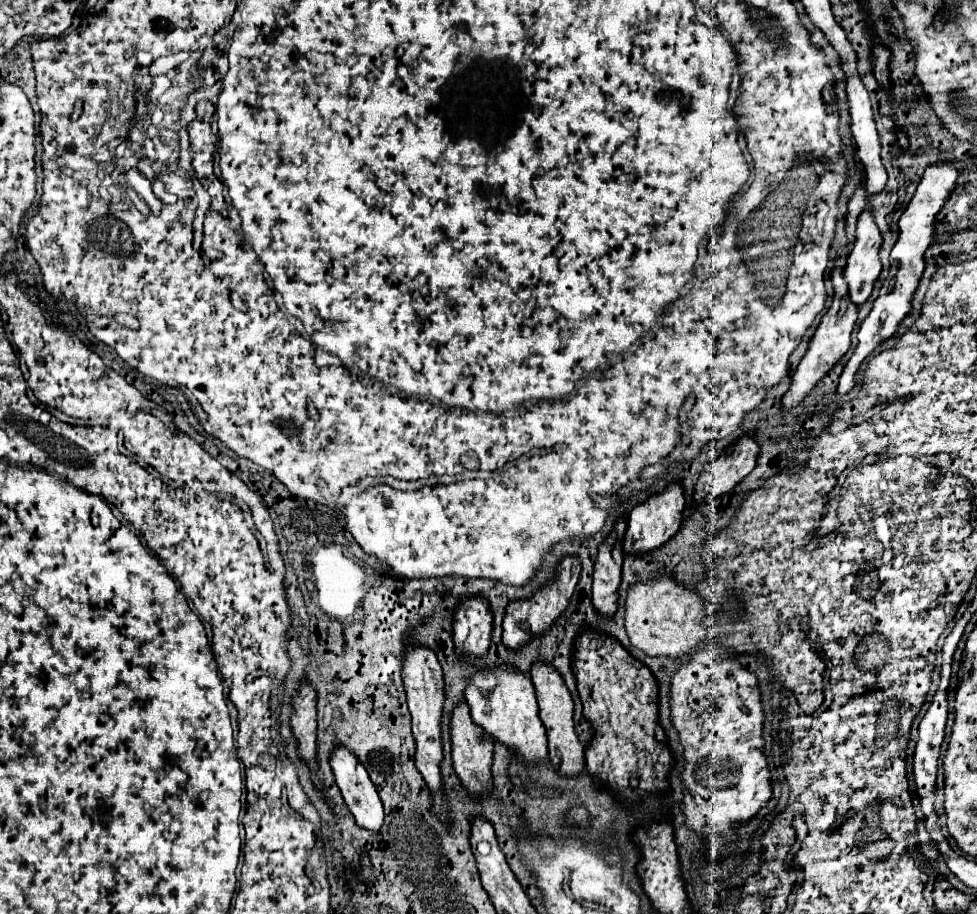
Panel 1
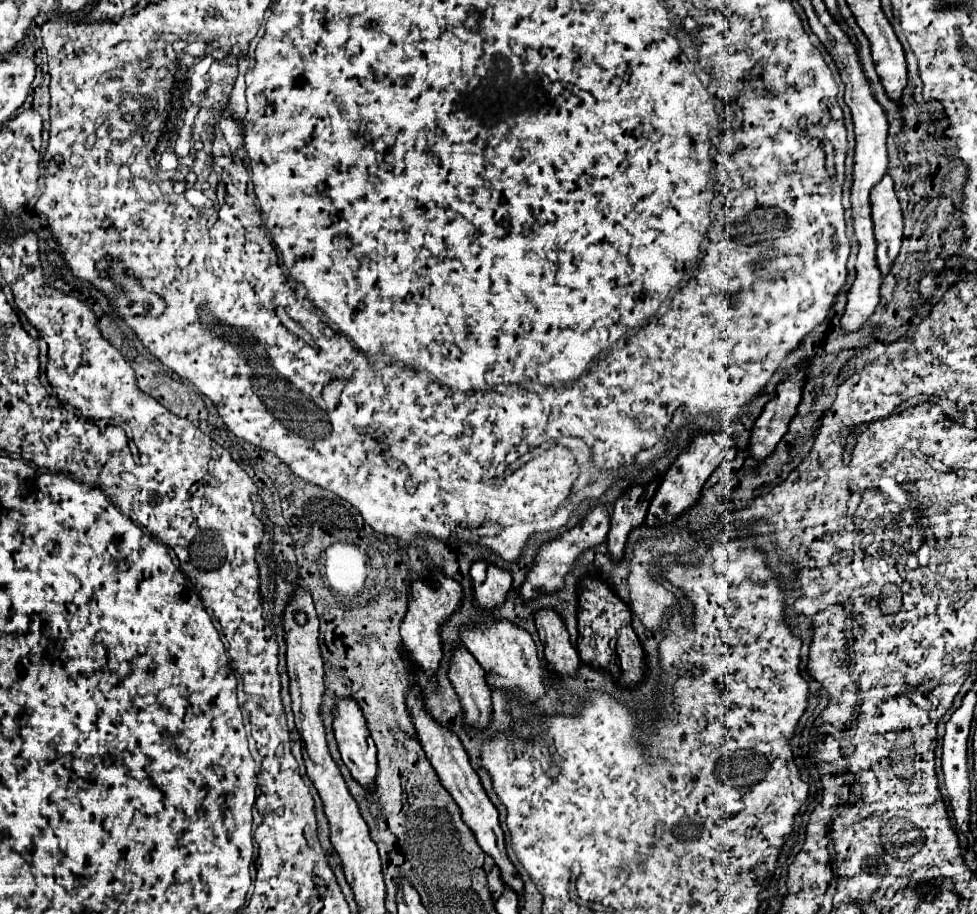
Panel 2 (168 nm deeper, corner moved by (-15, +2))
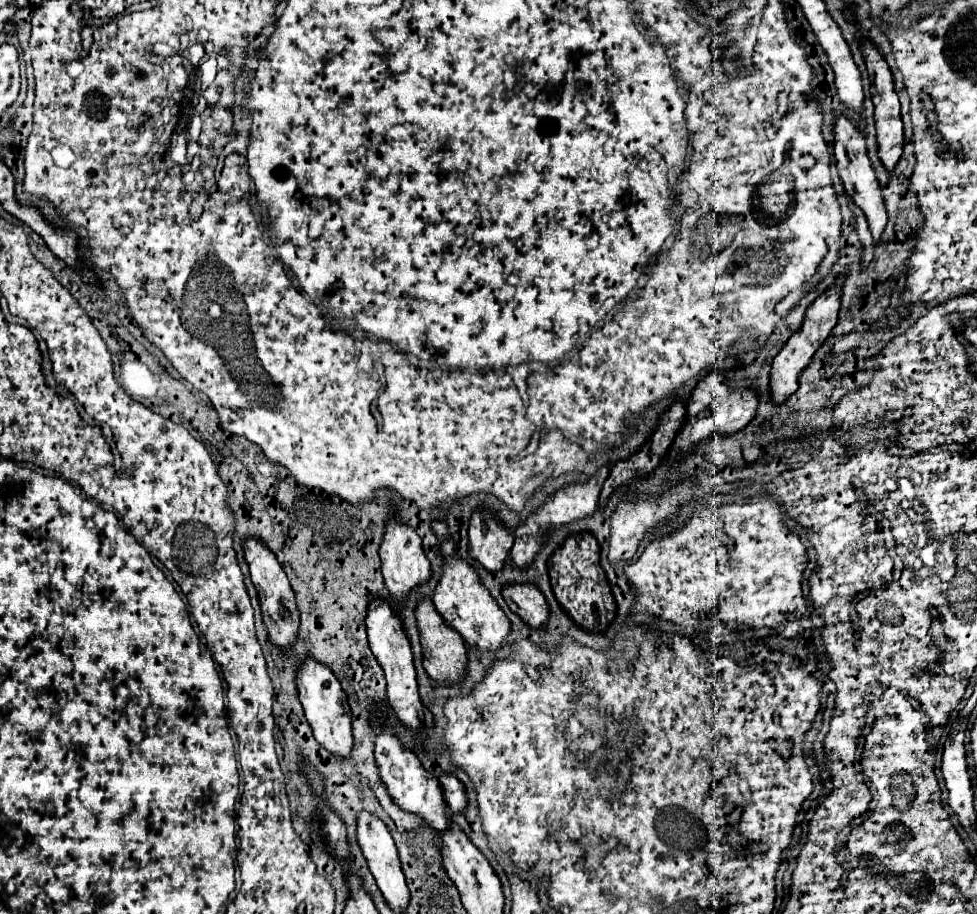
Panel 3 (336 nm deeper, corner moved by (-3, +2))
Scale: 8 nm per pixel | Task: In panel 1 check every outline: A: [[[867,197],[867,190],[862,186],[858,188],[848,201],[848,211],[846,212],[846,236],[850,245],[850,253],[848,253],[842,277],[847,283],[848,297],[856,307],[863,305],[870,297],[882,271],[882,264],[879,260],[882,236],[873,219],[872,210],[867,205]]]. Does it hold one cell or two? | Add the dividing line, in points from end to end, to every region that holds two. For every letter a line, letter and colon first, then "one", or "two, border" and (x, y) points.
A: two, border (867, 205), (857, 217), (855, 238), (851, 245)

